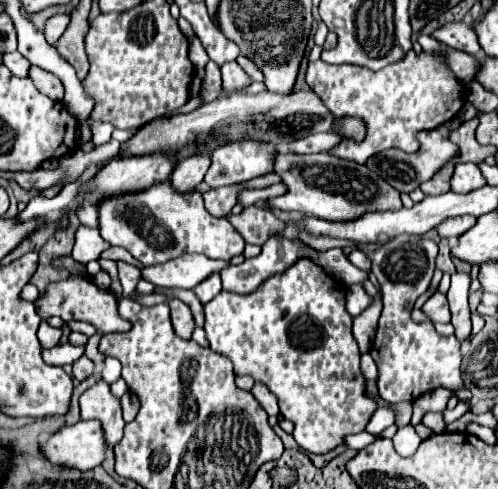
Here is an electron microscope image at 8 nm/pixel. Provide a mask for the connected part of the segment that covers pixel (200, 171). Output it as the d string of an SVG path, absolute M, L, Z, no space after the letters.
M206 154L180 160L176 164L176 168L172 170L172 176L170 176L172 188L176 188L176 192L196 190L204 178L208 166L210 166L210 156L206 156Z

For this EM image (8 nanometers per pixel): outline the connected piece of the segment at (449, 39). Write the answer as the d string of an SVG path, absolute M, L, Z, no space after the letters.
M464 22L444 24L442 28L438 28L434 32L434 38L452 46L452 48L456 48L456 50L462 50L462 52L468 52L468 54L474 54L474 56L480 54L480 50L482 50L474 28L470 24L464 24Z

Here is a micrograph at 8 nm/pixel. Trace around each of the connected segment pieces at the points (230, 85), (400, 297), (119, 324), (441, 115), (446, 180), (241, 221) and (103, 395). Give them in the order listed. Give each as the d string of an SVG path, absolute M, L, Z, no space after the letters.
M236 62L222 64L220 72L222 72L222 84L226 90L234 90L234 88L242 88L250 84L250 78L244 74L244 70Z
M408 234L388 240L370 254L372 274L376 276L384 298L384 310L372 344L374 350L370 350L370 354L378 366L378 392L386 402L414 402L418 396L434 388L464 388L460 372L460 342L454 336L438 336L434 324L416 326L410 318L416 298L424 294L430 284L436 254L436 242Z
M70 276L64 282L50 284L46 294L36 300L36 312L44 320L50 318L50 316L60 316L64 322L90 320L92 326L102 334L130 330L130 322L122 320L116 312L116 298L112 296L112 292L100 292L96 288L96 284L92 282L92 278L84 278L84 276Z
M414 50L408 52L404 60L378 72L354 64L334 66L316 60L308 64L306 82L334 116L360 116L366 122L368 134L364 142L356 144L354 140L344 138L340 146L330 150L330 154L338 158L356 160L360 164L388 148L400 148L404 152L418 150L418 140L414 138L416 132L432 130L452 120L464 104L464 88L446 64L426 52L418 56Z
M436 172L436 176L434 176L432 180L426 180L424 184L420 184L420 190L422 190L426 196L442 194L442 192L448 192L448 184L450 184L450 176Z
M250 206L250 208L244 208L242 214L234 216L234 214L228 214L226 216L228 222L232 222L232 226L242 234L242 238L250 244L258 244L262 246L270 232L282 228L284 222L280 222L270 210L264 210L264 208L256 208L256 206Z
M102 380L80 396L80 420L100 420L108 450L124 436L122 430L126 422L122 418L120 400L110 394L110 386Z

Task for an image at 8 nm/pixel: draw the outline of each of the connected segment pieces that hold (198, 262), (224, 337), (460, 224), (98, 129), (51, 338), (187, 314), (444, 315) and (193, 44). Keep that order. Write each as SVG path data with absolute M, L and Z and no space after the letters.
M180 256L176 260L142 268L142 278L158 288L186 288L192 290L212 272L220 272L226 266L222 260L206 256Z
M296 260L288 270L268 278L250 294L220 292L204 306L204 312L204 330L210 348L234 364L236 376L252 376L278 398L280 412L286 420L294 422L294 438L300 448L324 454L342 444L346 434L364 430L376 404L364 392L366 380L360 372L360 352L352 336L352 316L346 310L346 294L314 260Z
M456 216L452 220L444 220L440 226L436 226L436 230L438 230L440 238L458 238L474 224L476 224L474 216Z
M92 122L92 132L94 132L94 138L92 138L92 144L94 148L106 144L110 140L110 134L112 134L114 126L112 124L106 124L106 122Z
M40 326L40 330L38 330L38 338L40 338L42 346L46 346L46 348L54 348L54 346L58 344L60 336L62 336L62 330L60 330L60 328Z
M172 298L168 304L170 304L170 316L172 316L174 332L180 338L188 340L192 336L192 332L194 332L194 318L192 318L190 308L182 300L176 300L176 298Z
M434 292L422 306L422 312L428 316L430 322L450 322L450 310L446 296L440 292Z
M195 36L190 40L190 52L188 52L188 56L192 58L192 64L196 66L196 70L204 68L206 62L208 62L208 54L204 46L202 46L202 42Z

